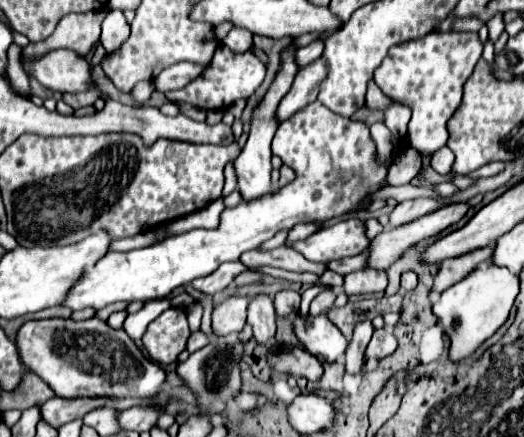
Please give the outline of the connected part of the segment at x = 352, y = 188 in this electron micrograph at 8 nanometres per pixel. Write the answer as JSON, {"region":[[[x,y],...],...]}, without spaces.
{"region":[[[319,102],[307,104],[291,118],[283,120],[272,140],[271,149],[273,155],[295,170],[293,182],[271,194],[241,200],[237,206],[225,208],[217,228],[189,230],[155,246],[131,252],[107,252],[95,266],[91,266],[91,270],[83,274],[83,280],[71,288],[71,294],[67,294],[63,304],[71,310],[87,306],[101,310],[103,306],[119,300],[147,302],[167,296],[177,286],[215,272],[219,264],[239,260],[243,252],[259,248],[281,230],[291,230],[301,222],[325,222],[335,216],[367,210],[371,206],[371,196],[389,186],[389,166],[377,162],[377,150],[371,140],[369,126],[365,122],[333,114]]]}

